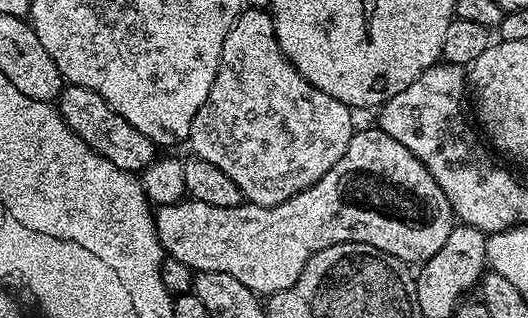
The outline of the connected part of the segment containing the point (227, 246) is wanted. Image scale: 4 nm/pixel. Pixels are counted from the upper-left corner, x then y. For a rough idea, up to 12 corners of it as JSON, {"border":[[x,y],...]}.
{"border":[[353,131],[314,186],[269,208],[159,205],[193,273],[271,294],[326,246],[423,265],[454,226],[402,142]]}

